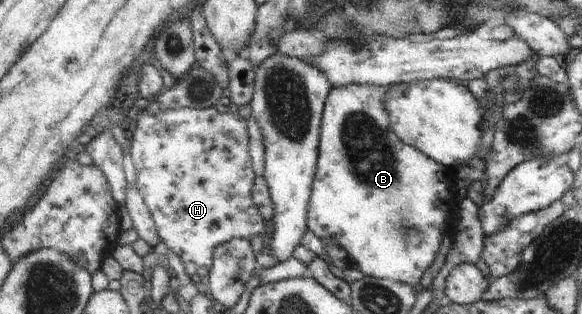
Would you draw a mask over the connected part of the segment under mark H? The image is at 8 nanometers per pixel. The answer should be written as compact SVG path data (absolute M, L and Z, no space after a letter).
M158 101L154 102L141 102L133 112L136 118L136 126L133 131L129 134L128 149L136 168L136 189L139 191L143 201L149 211L151 211L151 217L155 221L157 231L161 240L169 249L171 249L183 262L195 263L198 267L205 267L209 273L213 269L213 257L215 257L215 249L223 243L228 243L233 239L253 239L257 235L261 235L263 238L267 238L269 233L270 224L262 217L259 213L259 209L254 203L254 182L255 182L255 171L253 171L253 165L251 165L251 155L249 155L249 131L247 131L247 121L240 117L237 112L231 113L219 113L215 107L208 109L192 109L192 108L181 108L181 109L163 109L159 105Z

